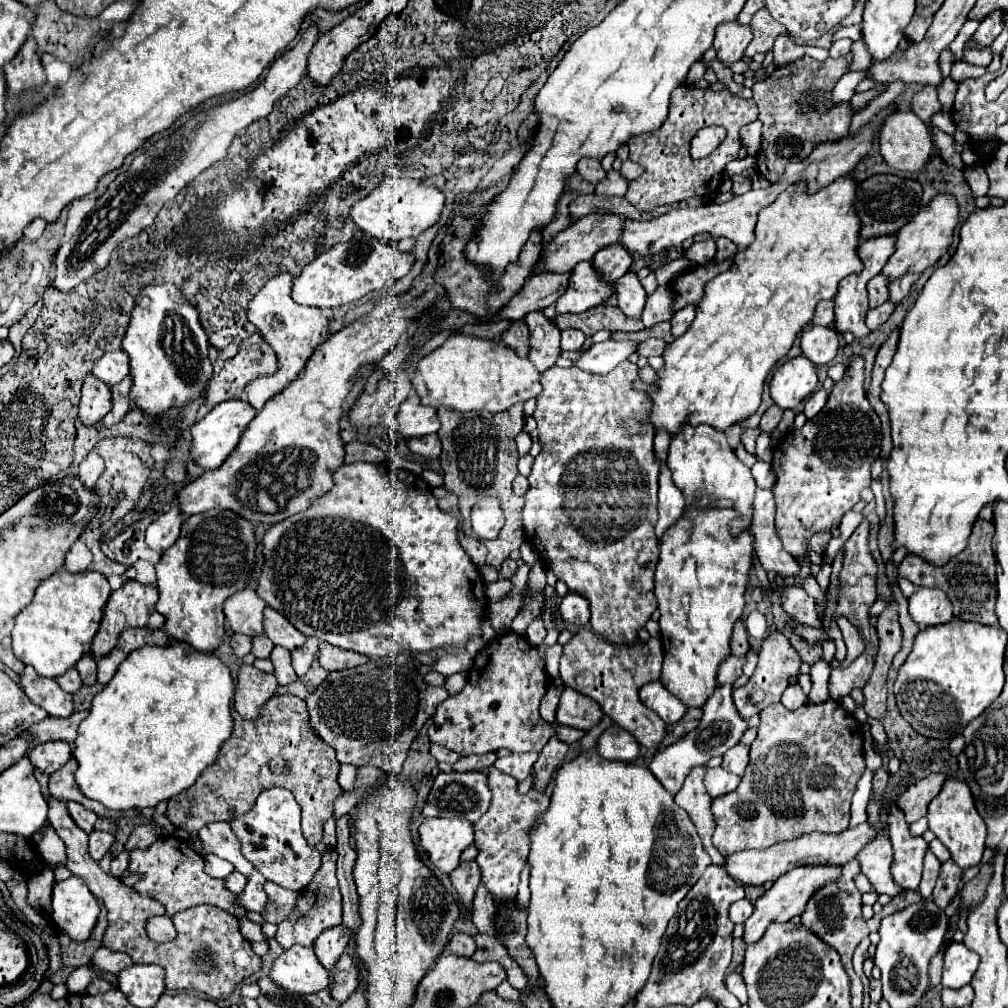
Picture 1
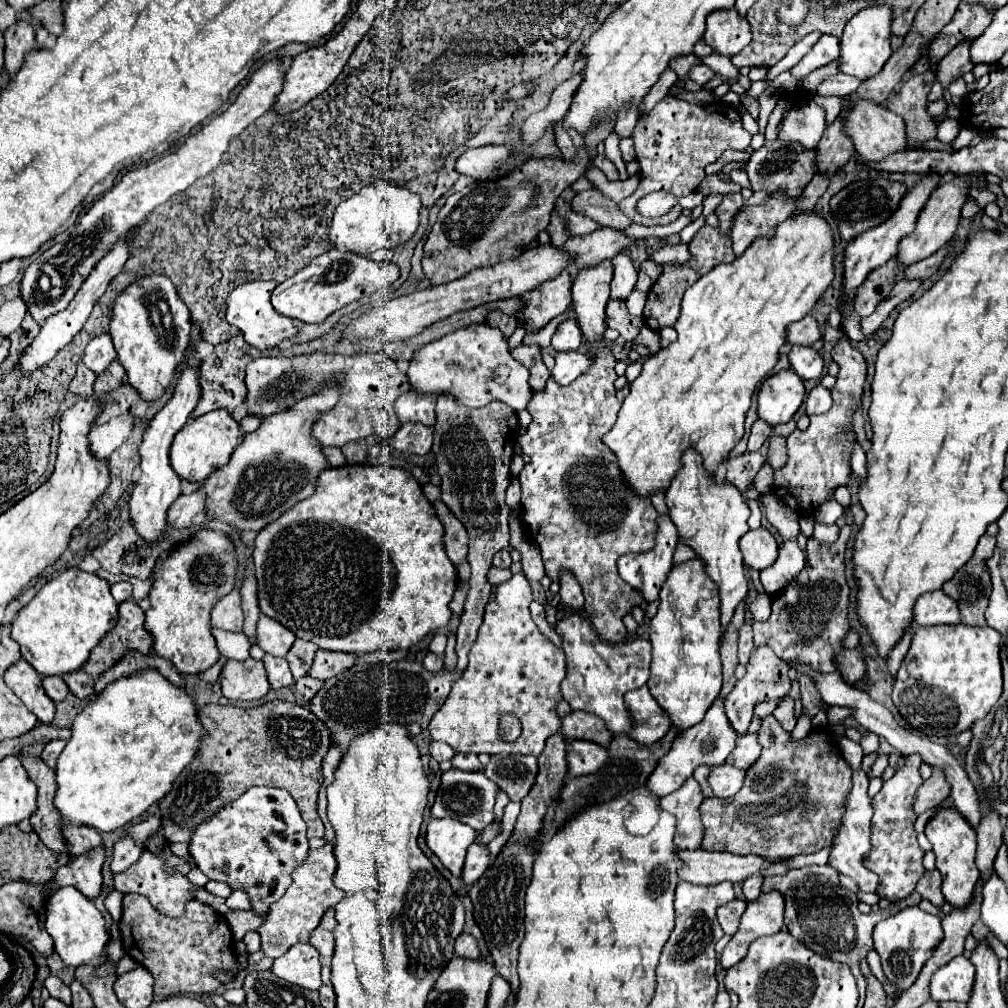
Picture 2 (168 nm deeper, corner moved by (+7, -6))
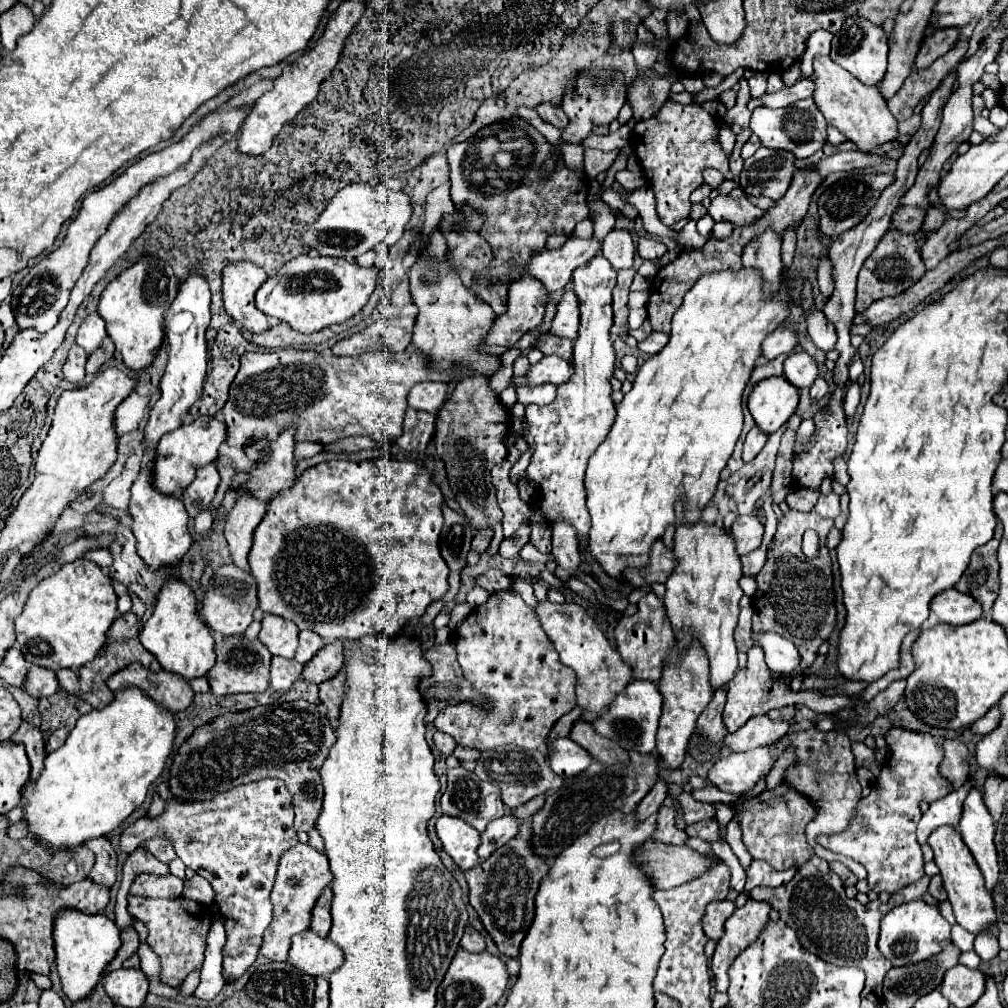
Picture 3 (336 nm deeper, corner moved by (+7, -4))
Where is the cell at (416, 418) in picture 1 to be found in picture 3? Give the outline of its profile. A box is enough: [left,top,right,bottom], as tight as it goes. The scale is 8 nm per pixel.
[409,382,449,414]

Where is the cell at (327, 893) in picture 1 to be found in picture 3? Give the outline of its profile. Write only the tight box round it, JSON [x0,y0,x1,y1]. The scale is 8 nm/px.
[261,844,333,962]

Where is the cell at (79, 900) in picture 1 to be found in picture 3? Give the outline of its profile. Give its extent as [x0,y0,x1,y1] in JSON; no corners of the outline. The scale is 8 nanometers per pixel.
[53,910,121,1002]

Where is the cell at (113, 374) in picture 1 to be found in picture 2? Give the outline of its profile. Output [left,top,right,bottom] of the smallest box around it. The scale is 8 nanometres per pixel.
[83,334,117,374]

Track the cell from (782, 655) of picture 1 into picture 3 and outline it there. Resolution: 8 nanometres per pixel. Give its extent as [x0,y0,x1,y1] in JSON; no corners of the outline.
[723,646,809,732]

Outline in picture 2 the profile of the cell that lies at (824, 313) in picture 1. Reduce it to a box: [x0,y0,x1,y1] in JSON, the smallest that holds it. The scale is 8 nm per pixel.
[787,316,821,346]

